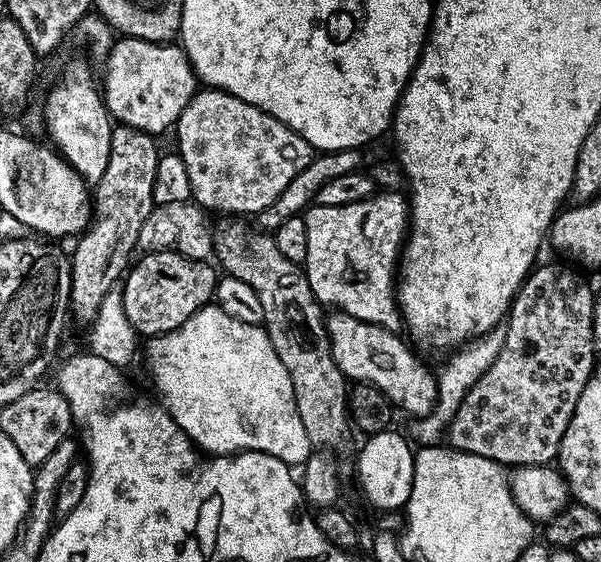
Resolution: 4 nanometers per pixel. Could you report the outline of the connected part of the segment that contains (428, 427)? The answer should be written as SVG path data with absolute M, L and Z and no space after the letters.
M499 325L489 331L486 335L482 335L478 339L470 340L457 348L445 363L442 371L439 370L438 376L438 395L437 405L435 405L432 413L424 418L409 418L403 432L411 444L421 447L437 447L443 444L446 437L446 428L453 421L453 417L460 407L465 393L471 389L472 385L478 381L488 368L496 361L498 353L501 351L503 341L505 340L505 326Z

